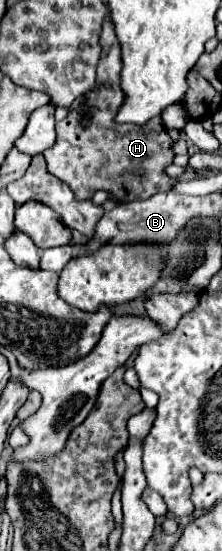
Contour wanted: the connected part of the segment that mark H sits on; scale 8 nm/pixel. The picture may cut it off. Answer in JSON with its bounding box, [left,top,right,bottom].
[43,17,177,203]

